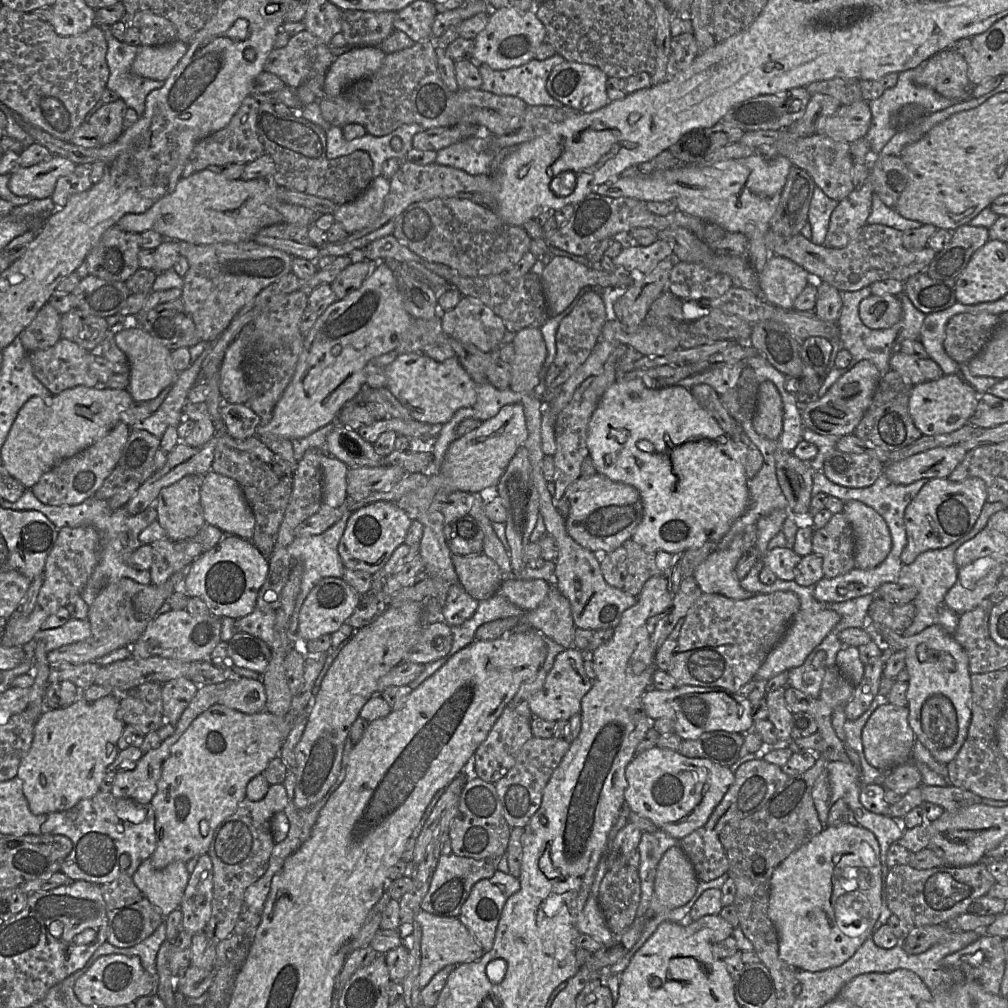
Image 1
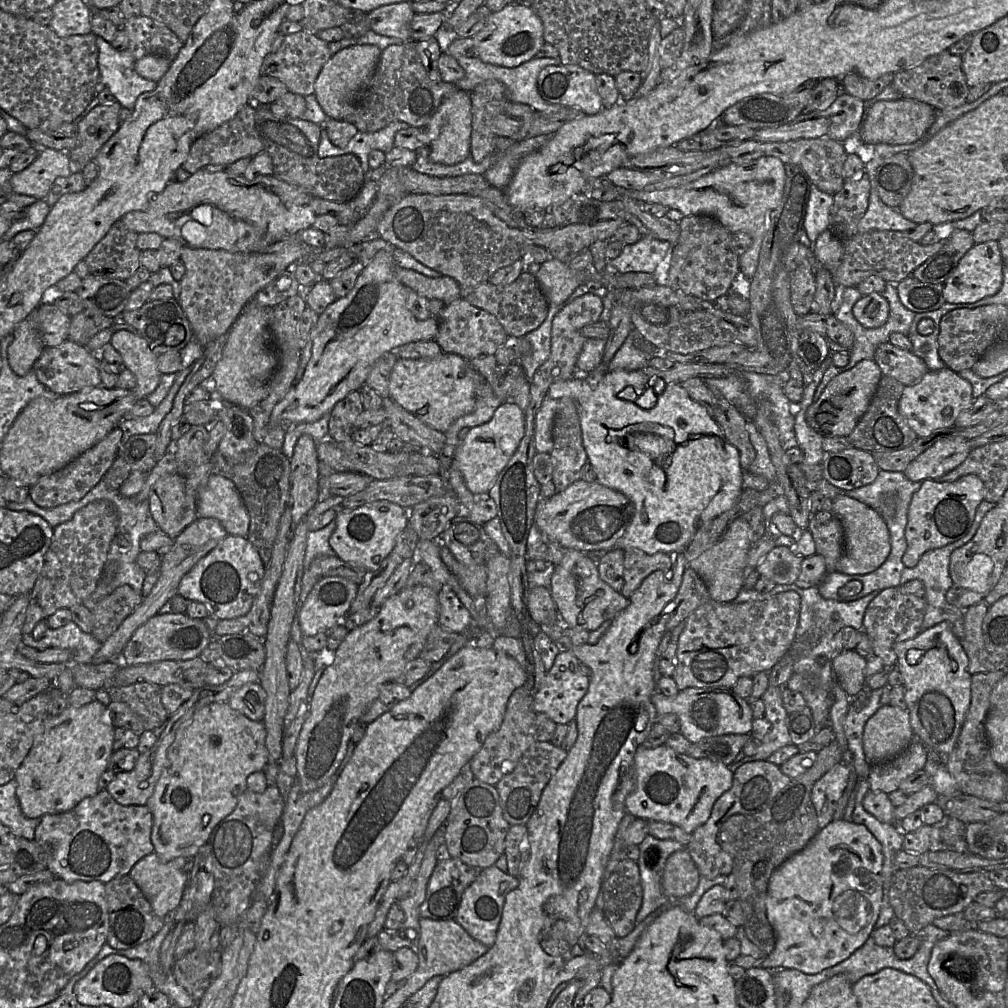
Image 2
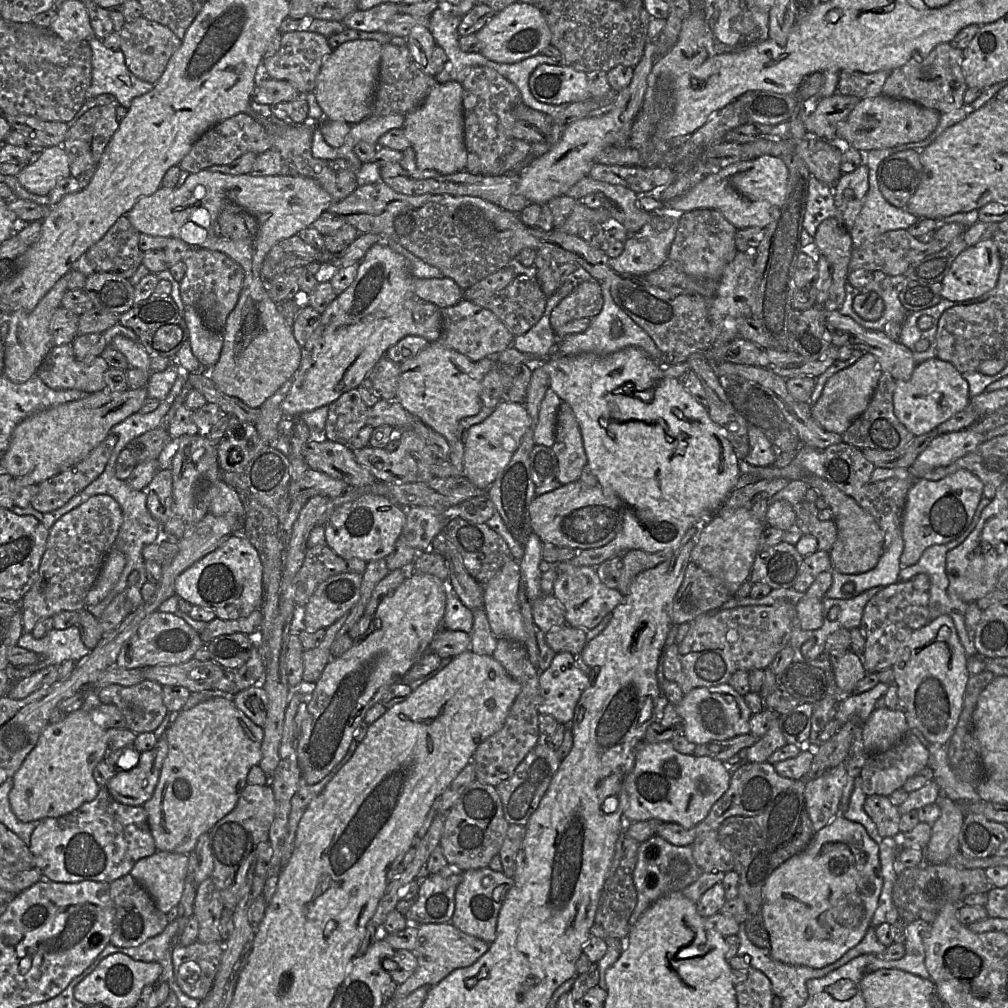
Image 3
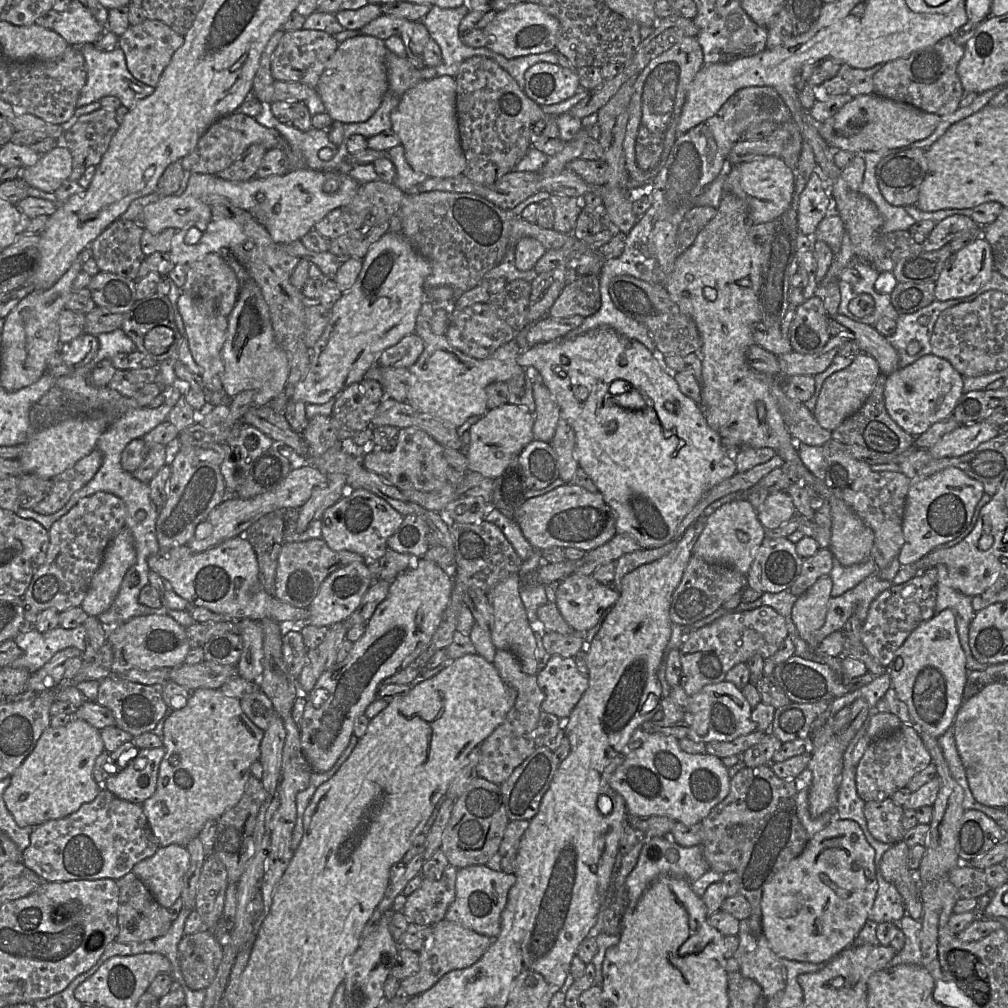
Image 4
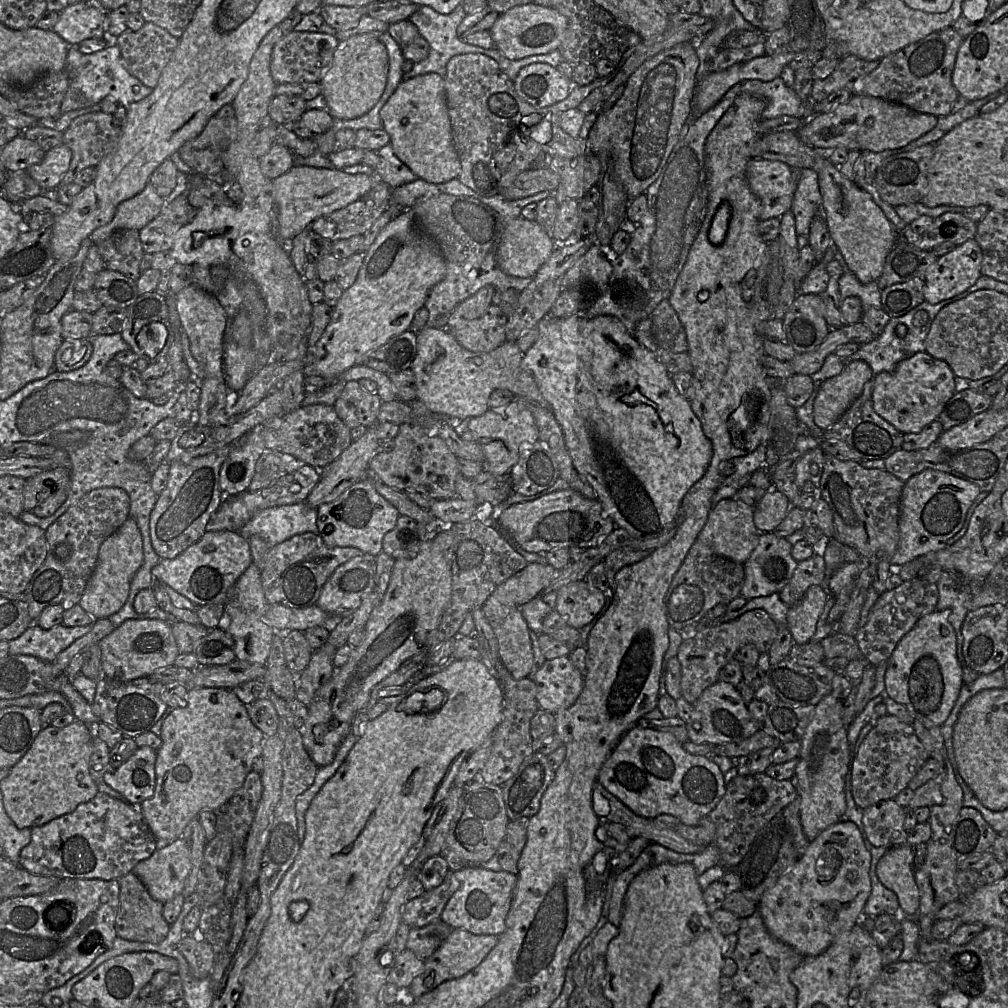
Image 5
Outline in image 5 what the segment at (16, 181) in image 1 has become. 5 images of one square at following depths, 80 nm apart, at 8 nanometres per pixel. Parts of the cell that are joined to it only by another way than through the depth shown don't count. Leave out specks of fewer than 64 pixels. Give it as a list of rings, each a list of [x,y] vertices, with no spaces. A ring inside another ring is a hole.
[[[62,143],[47,151],[43,160],[30,166],[27,172],[43,190],[57,189],[69,169],[71,159],[71,149]]]

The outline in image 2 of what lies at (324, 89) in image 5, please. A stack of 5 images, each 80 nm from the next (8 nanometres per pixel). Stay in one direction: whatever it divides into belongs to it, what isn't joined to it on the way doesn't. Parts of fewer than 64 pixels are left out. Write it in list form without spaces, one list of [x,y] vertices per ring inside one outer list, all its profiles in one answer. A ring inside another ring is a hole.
[[[358,44],[333,54],[315,82],[315,96],[328,118],[344,120],[359,111],[359,104],[379,62],[382,50],[376,45]]]

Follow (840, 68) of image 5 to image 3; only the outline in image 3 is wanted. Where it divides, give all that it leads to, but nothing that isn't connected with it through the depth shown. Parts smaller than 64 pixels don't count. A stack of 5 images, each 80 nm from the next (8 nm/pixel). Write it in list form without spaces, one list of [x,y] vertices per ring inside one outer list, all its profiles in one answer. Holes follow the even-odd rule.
[[[882,70],[866,74],[859,71],[840,71],[837,93],[860,99],[882,95],[883,85],[890,72]]]

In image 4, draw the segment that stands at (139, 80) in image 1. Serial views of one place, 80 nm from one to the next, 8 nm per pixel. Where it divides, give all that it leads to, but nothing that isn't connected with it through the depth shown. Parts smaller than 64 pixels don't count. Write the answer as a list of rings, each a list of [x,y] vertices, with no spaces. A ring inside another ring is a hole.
[[[85,43],[78,47],[85,60],[87,80],[78,97],[77,107],[99,101],[104,96],[115,96],[123,106],[130,109],[138,100],[146,98],[154,92],[154,87],[137,80],[129,72],[125,55],[121,48],[116,47],[107,51],[99,50],[95,48],[93,43]]]

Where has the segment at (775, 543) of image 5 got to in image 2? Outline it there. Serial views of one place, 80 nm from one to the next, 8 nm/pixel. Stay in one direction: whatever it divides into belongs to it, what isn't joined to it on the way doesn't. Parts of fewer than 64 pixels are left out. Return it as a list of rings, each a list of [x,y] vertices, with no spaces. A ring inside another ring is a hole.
[[[776,545],[759,561],[755,569],[761,577],[771,579],[776,585],[793,584],[800,573],[802,559],[790,547]]]

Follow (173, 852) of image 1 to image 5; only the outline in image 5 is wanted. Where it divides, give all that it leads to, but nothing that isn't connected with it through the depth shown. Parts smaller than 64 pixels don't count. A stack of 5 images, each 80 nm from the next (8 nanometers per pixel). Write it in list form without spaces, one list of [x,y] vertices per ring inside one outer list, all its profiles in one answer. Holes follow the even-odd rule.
[[[189,687],[187,692],[187,701],[182,699],[178,704],[180,707],[173,708],[168,716],[164,719],[161,726],[159,734],[159,737],[161,738],[161,745],[157,749],[155,763],[156,786],[154,794],[151,798],[144,800],[140,804],[140,811],[142,812],[142,815],[150,831],[159,843],[170,843],[180,838],[186,825],[193,818],[198,817],[202,810],[209,809],[217,811],[222,809],[235,794],[235,792],[242,787],[247,774],[252,770],[253,760],[262,755],[263,743],[266,738],[263,732],[252,723],[248,715],[246,705],[240,701],[240,699],[233,693],[231,689],[222,687]]]

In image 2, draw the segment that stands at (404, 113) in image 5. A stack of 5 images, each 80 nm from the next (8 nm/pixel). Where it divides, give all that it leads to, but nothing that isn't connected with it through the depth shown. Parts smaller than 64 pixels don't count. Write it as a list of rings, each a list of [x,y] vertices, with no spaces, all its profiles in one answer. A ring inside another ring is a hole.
[[[458,90],[448,96],[427,126],[430,131],[429,159],[431,162],[454,165],[470,155],[472,132],[472,103],[469,92]]]

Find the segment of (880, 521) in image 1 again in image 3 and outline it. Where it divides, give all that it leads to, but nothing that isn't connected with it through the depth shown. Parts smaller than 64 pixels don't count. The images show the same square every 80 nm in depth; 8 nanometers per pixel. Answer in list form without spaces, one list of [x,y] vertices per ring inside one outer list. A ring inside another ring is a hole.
[[[811,474],[805,482],[828,503],[837,527],[837,538],[829,552],[832,568],[842,574],[861,574],[873,569],[884,552],[883,532],[874,517],[825,478]]]

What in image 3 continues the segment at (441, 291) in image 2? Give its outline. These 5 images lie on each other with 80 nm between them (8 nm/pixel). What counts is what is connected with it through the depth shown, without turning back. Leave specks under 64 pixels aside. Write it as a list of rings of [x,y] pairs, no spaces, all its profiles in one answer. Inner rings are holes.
[[[413,278],[415,294],[422,300],[434,303],[440,309],[454,306],[463,299],[461,287],[451,278]]]

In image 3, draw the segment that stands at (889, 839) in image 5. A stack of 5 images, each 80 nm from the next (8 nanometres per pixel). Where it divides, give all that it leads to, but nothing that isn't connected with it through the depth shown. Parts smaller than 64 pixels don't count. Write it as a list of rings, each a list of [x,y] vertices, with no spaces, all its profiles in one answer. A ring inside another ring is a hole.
[[[883,795],[867,796],[864,810],[877,826],[882,837],[898,837],[901,815],[898,807],[893,805],[889,797]]]

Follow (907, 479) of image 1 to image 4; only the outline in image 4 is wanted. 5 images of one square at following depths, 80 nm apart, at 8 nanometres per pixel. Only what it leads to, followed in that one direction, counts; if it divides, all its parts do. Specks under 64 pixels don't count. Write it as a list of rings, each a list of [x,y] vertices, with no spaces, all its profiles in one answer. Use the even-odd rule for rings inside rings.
[[[985,420],[971,425],[960,425],[942,436],[928,451],[934,458],[958,457],[999,434],[1000,427]]]

